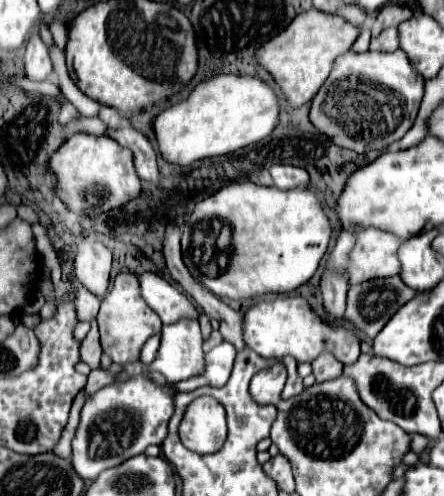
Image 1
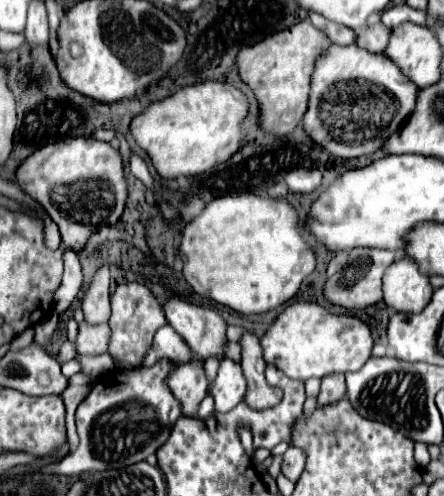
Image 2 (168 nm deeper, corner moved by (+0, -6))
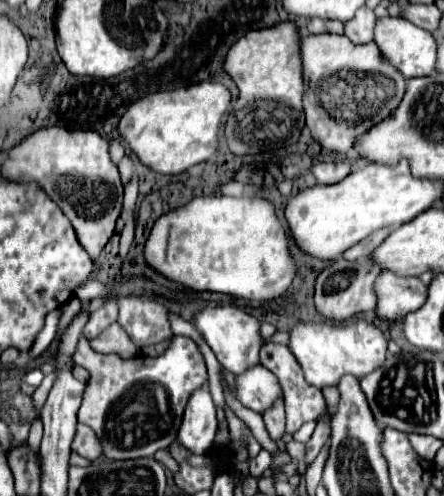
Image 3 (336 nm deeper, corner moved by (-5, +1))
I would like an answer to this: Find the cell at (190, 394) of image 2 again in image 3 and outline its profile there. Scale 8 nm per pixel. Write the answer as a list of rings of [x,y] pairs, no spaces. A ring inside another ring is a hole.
[[[203,383],[195,389],[187,401],[183,423],[179,429],[179,441],[191,453],[205,453],[213,447],[217,433],[215,403],[209,393],[209,383]]]

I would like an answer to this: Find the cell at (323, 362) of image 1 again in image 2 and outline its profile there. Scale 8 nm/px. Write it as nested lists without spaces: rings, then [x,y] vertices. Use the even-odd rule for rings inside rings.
[[[332,374],[322,380],[320,396],[318,396],[318,406],[328,406],[340,402],[340,398],[346,396],[346,382],[344,374]]]

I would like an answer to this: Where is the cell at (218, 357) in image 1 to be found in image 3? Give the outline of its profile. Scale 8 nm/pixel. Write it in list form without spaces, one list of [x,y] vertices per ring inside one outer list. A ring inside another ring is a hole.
[[[253,365],[245,373],[235,375],[235,397],[251,411],[263,413],[281,393],[277,377],[263,365]]]

